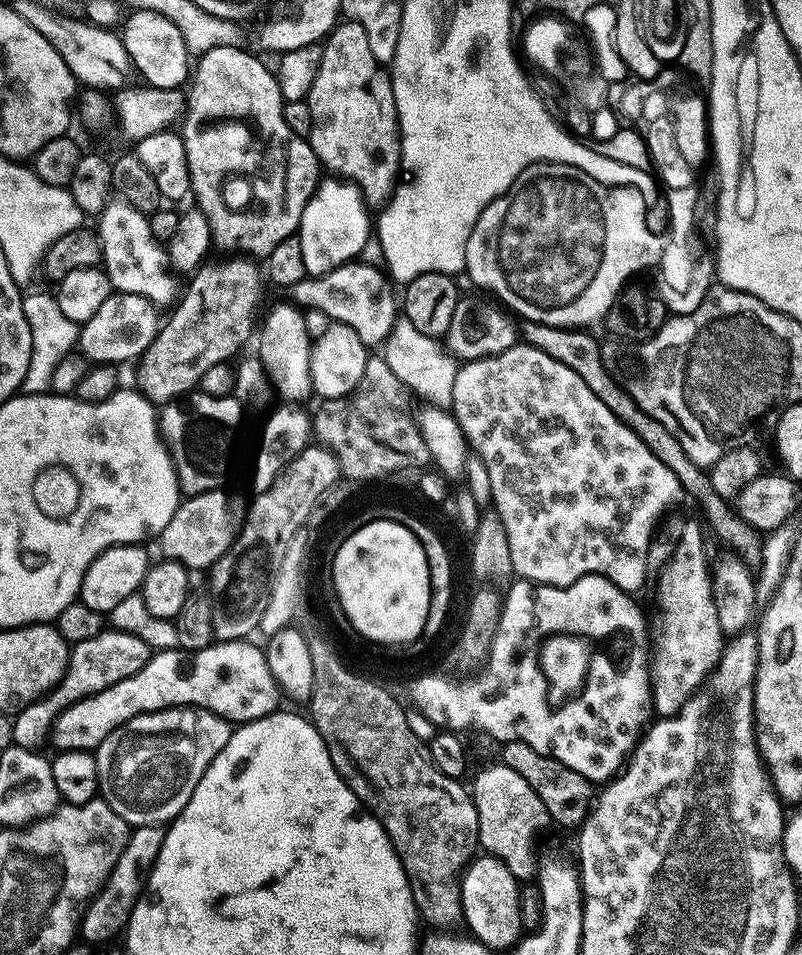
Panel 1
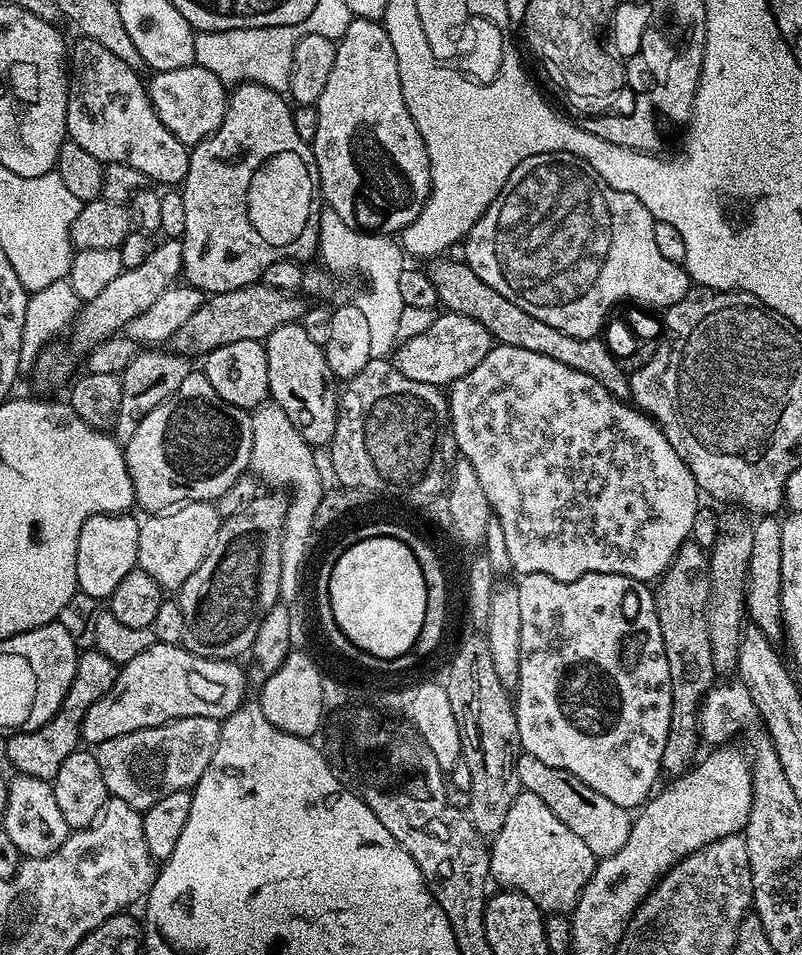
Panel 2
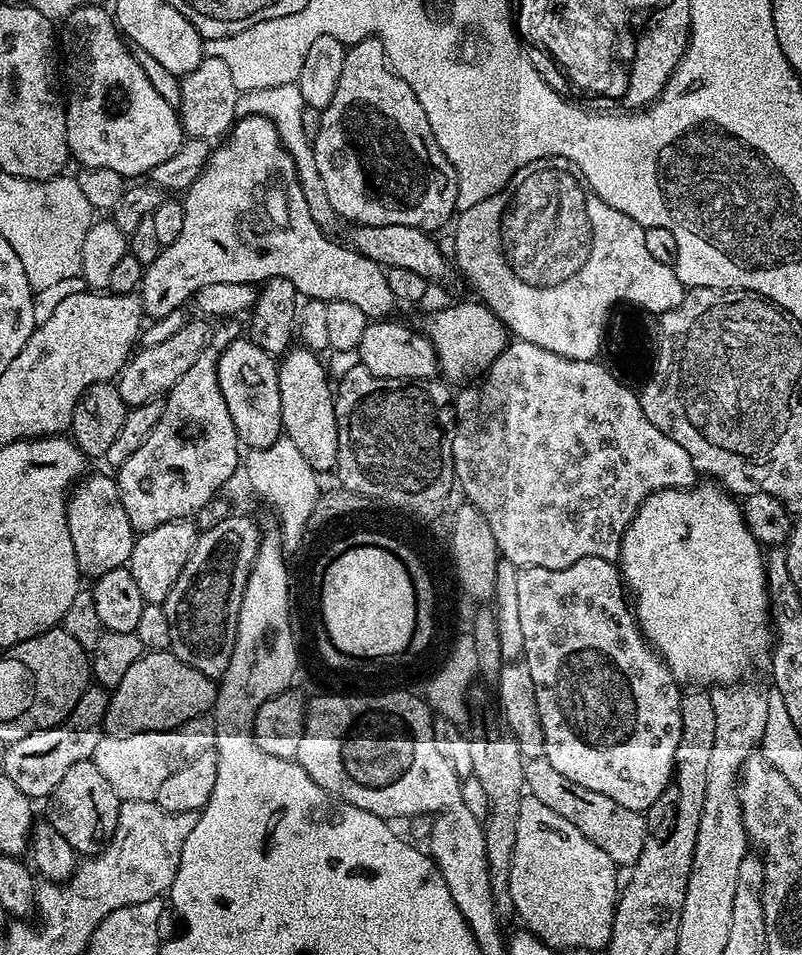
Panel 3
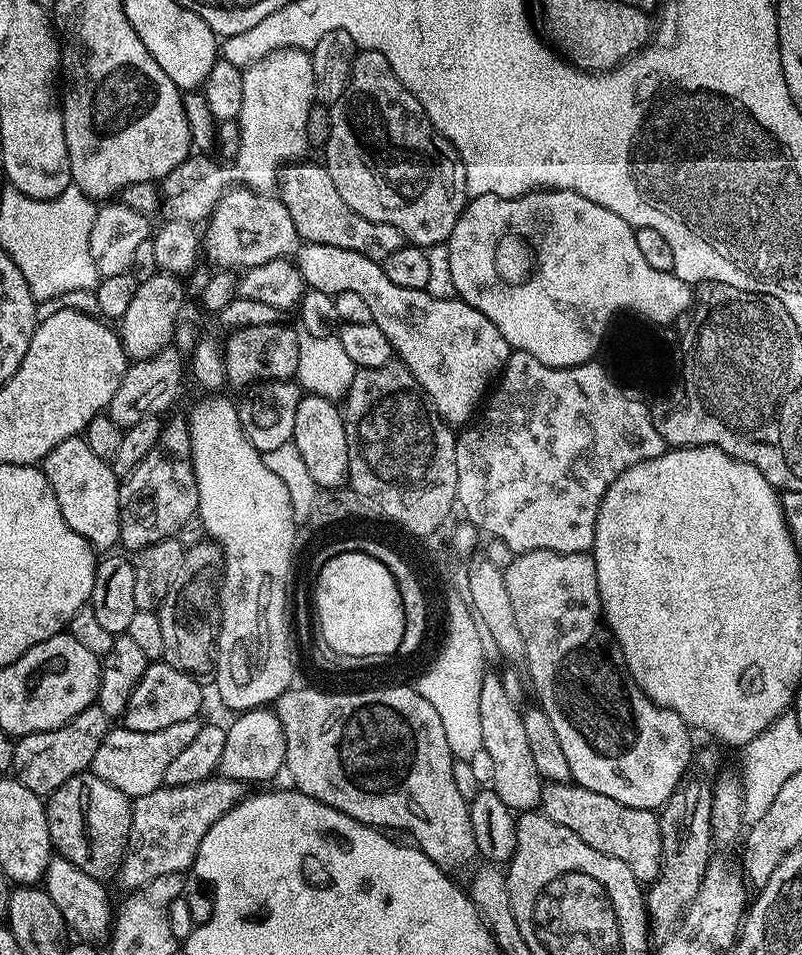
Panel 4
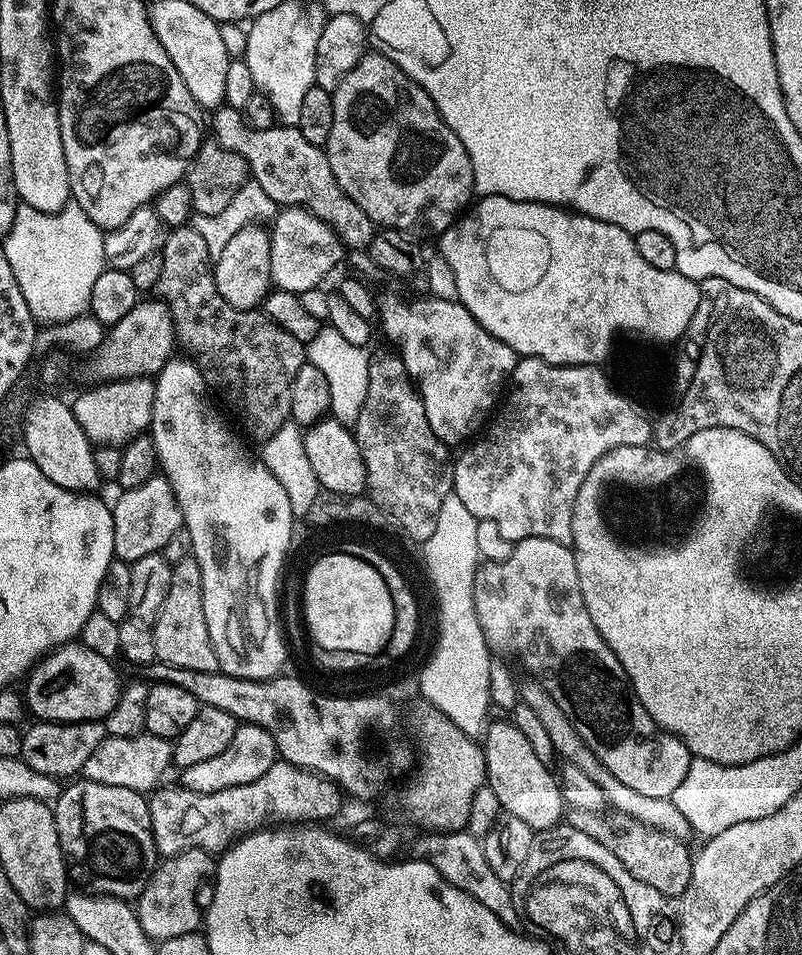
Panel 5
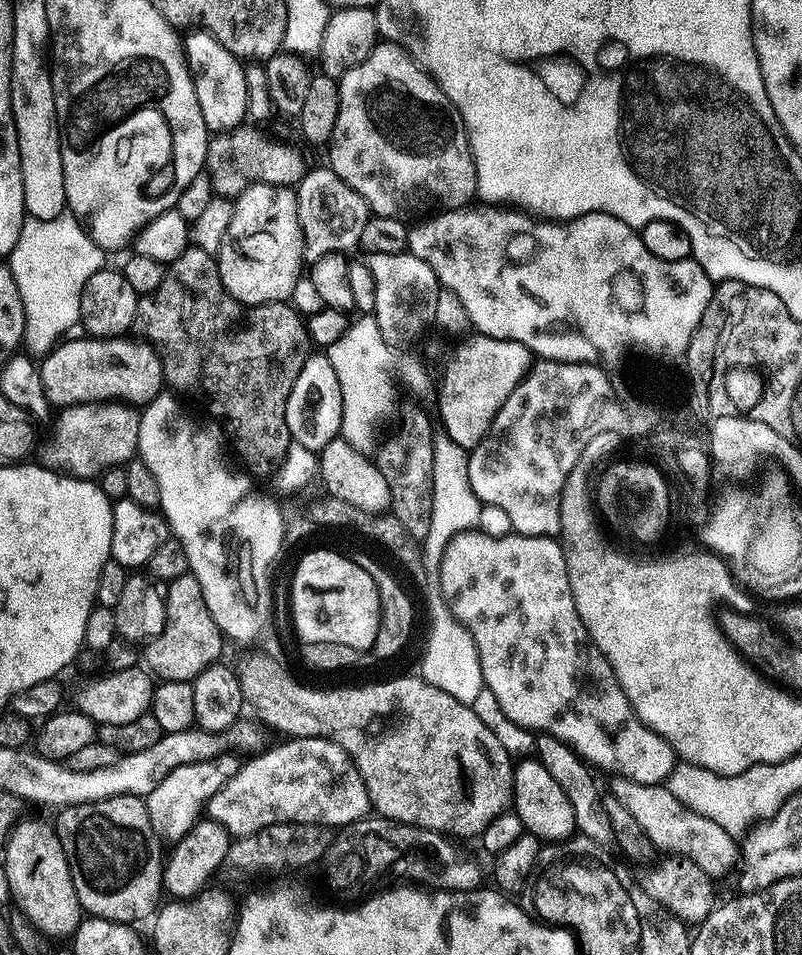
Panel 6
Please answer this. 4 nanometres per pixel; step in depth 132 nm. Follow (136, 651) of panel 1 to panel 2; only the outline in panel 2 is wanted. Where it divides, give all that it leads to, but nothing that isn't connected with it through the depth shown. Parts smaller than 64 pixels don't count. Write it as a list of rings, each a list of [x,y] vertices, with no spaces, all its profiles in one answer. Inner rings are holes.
[[[84,650],[77,655],[74,682],[62,702],[62,706],[38,730],[33,732],[17,732],[7,737],[6,760],[16,767],[15,771],[21,776],[33,776],[51,781],[58,774],[58,766],[70,758],[70,754],[81,747],[80,731],[86,718],[86,710],[98,702],[114,686],[118,665],[106,654],[95,650]]]

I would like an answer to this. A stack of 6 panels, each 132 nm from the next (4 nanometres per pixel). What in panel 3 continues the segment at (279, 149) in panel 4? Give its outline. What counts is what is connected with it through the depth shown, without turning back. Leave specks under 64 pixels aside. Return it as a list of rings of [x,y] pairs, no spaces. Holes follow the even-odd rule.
[[[295,84],[270,86],[266,90],[240,93],[236,115],[237,117],[261,116],[275,126],[282,146],[292,156],[292,165],[296,168],[296,178],[300,181],[300,189],[308,203],[308,215],[311,223],[316,226],[324,226],[320,224],[328,224],[331,220],[335,221],[337,214],[330,206],[330,198],[326,198],[326,190],[322,190],[322,178],[318,175],[318,166],[314,162],[312,153],[312,141],[306,138],[306,134],[302,134],[302,110],[305,106],[300,89]]]

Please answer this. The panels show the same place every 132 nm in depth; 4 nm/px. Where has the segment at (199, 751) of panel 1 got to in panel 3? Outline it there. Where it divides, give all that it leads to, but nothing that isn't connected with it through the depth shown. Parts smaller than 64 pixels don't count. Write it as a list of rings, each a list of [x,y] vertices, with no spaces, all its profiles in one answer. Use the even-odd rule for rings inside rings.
[[[211,719],[191,720],[181,728],[171,728],[165,732],[143,732],[130,734],[130,738],[104,736],[94,746],[91,762],[98,766],[102,778],[110,782],[114,794],[122,800],[155,800],[158,789],[174,770],[178,770],[190,758],[209,752],[216,747],[216,725]]]

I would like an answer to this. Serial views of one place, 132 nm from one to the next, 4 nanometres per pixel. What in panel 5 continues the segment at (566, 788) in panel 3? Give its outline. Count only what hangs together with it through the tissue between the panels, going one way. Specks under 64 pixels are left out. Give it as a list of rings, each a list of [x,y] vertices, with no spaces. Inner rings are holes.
[[[615,810],[602,812],[569,811],[566,823],[574,830],[582,830],[582,834],[590,834],[594,842],[606,846],[638,882],[646,882],[646,886],[654,886],[666,898],[679,898],[683,896],[690,886],[692,873],[693,853],[688,853],[688,844],[665,832],[654,832],[650,826],[630,818],[630,814],[622,814]]]

